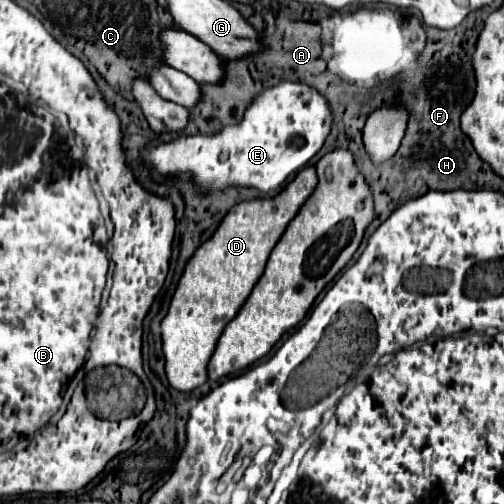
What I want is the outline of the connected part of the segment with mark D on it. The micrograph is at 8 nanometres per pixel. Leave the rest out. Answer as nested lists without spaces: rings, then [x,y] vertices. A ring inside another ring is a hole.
[[[304,167],[276,197],[264,197],[254,201],[242,201],[234,205],[228,215],[222,219],[216,233],[198,247],[198,251],[192,255],[192,259],[186,263],[186,269],[178,281],[178,287],[170,299],[170,307],[166,317],[162,319],[162,351],[166,359],[166,377],[168,383],[178,391],[192,391],[206,383],[206,365],[216,349],[216,341],[222,335],[224,327],[236,317],[238,309],[248,299],[254,283],[264,271],[264,265],[268,261],[270,251],[282,237],[288,223],[296,217],[304,201],[314,193],[318,185],[318,175],[314,167]]]

